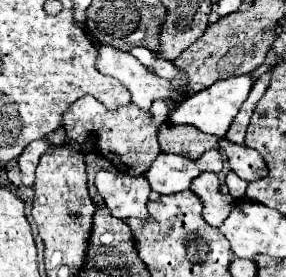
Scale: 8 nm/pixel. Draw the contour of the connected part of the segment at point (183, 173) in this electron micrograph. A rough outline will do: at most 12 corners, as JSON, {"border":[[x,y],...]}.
{"border":[[161,153],[144,173],[162,195],[178,193],[202,171],[220,173],[220,153],[198,161]]}

